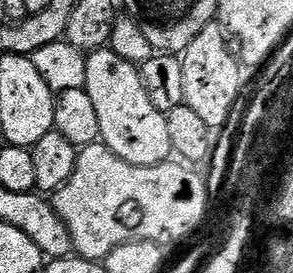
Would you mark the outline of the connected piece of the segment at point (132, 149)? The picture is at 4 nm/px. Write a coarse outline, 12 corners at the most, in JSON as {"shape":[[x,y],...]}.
{"shape":[[87,53],[100,140],[134,166],[173,155],[139,67]]}

